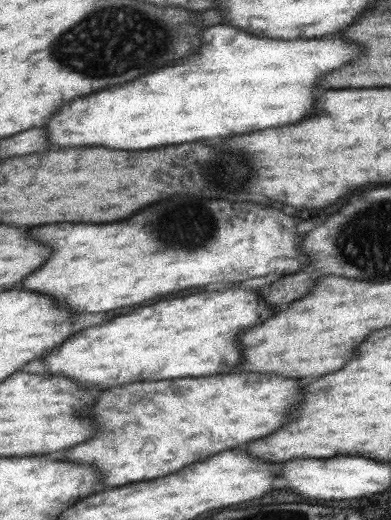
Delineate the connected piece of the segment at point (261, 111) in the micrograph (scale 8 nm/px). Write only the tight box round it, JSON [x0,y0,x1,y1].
[47,25,361,150]

